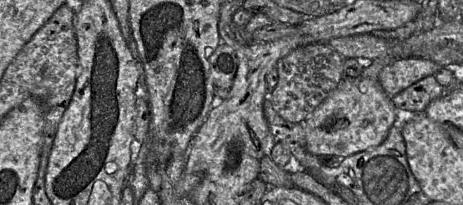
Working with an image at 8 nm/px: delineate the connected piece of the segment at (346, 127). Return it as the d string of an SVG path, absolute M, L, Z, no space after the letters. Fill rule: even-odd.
M342 80L339 86L304 121L307 150L317 156L347 157L380 145L398 118L398 109L379 80Z

